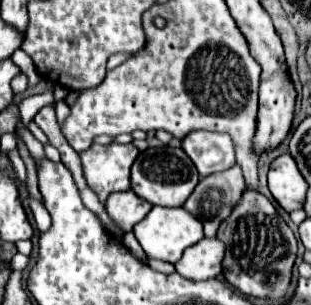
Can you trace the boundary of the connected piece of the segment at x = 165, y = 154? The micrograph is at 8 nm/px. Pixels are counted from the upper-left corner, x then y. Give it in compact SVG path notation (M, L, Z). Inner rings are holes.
M165 145L165 147L153 147L137 155L133 167L131 167L131 189L151 205L161 207L181 207L187 197L193 193L193 189L199 183L199 173L193 165L193 161L187 157L187 153L179 145Z

